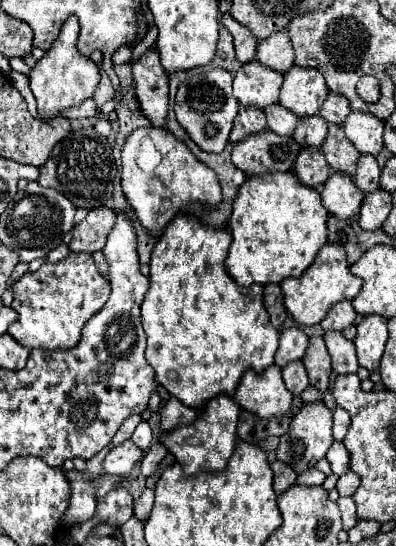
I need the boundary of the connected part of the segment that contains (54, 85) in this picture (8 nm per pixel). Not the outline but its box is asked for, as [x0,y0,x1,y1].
[28,16,100,118]

